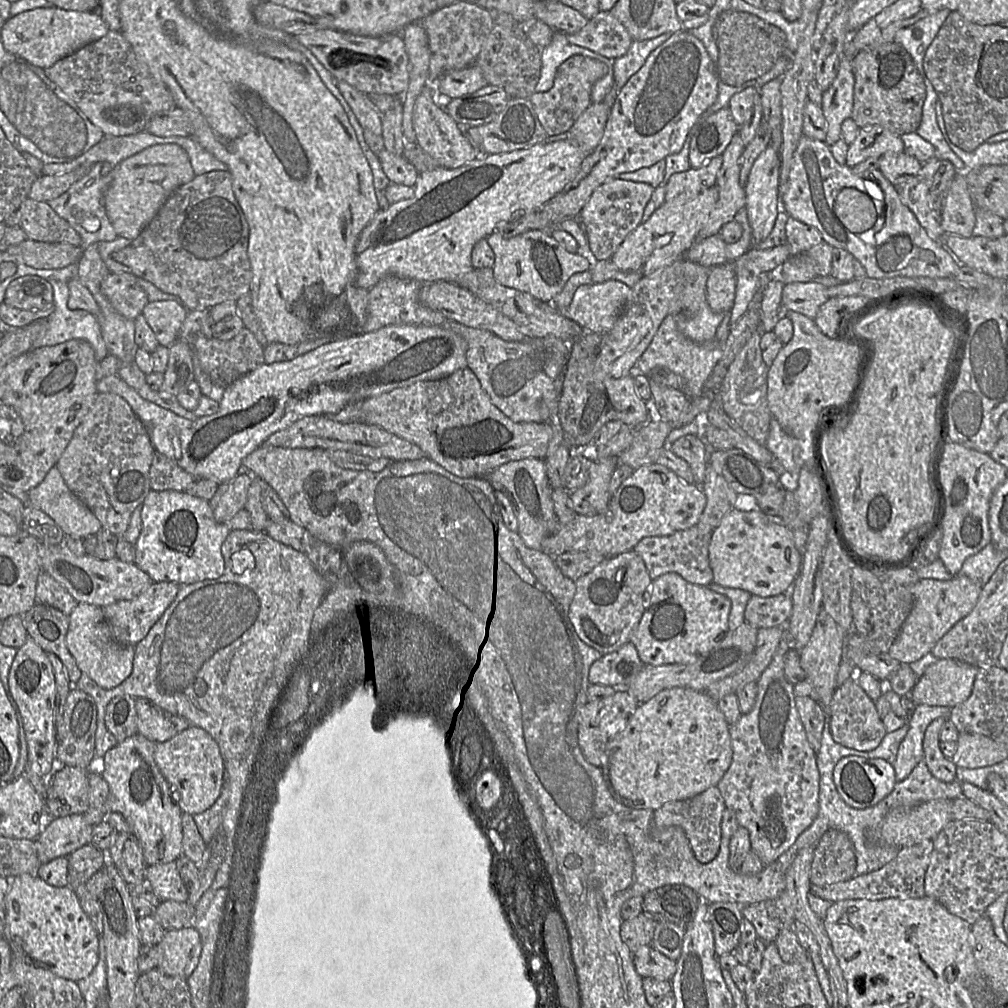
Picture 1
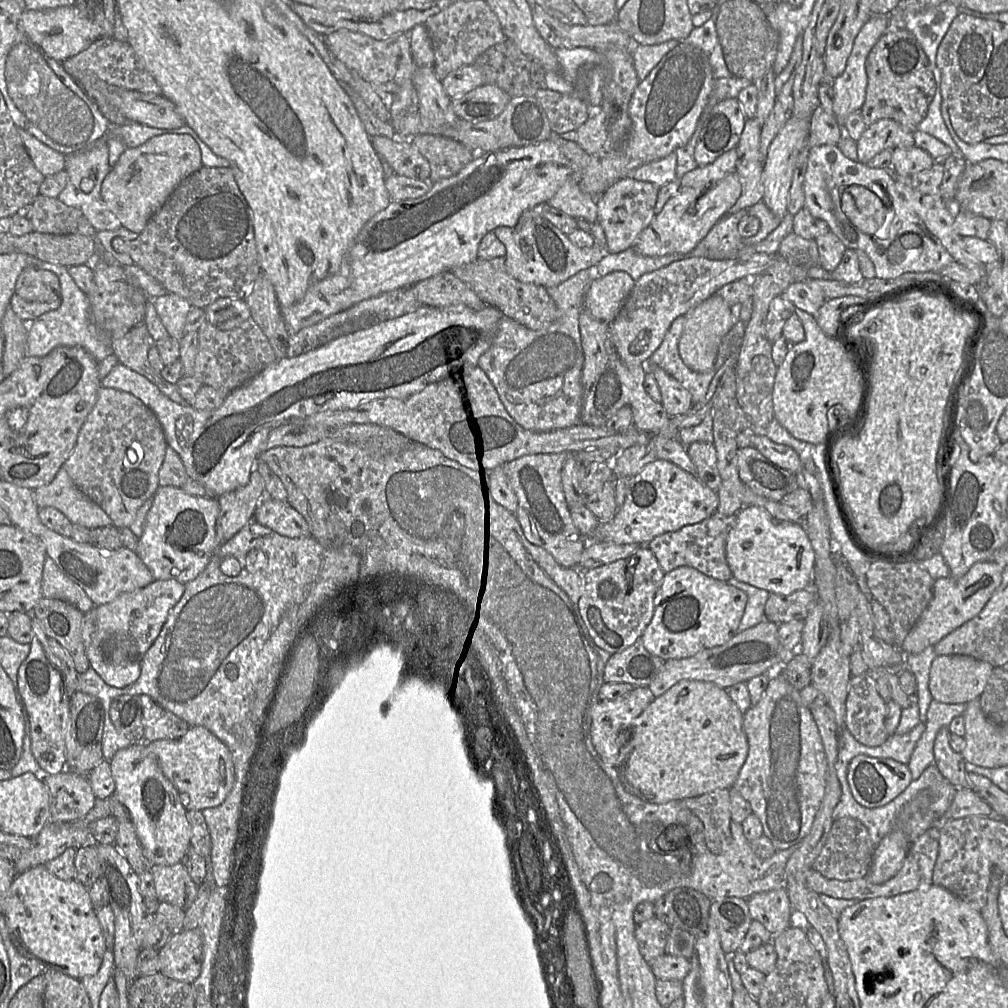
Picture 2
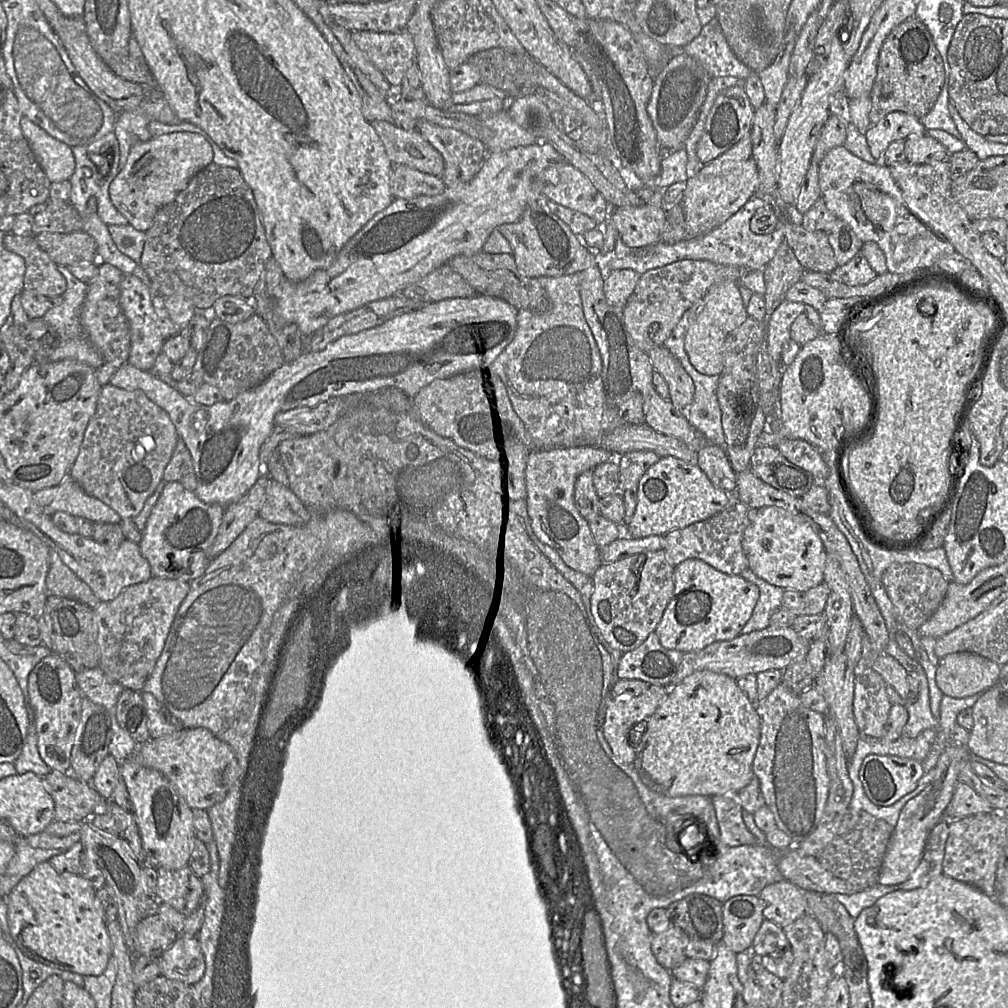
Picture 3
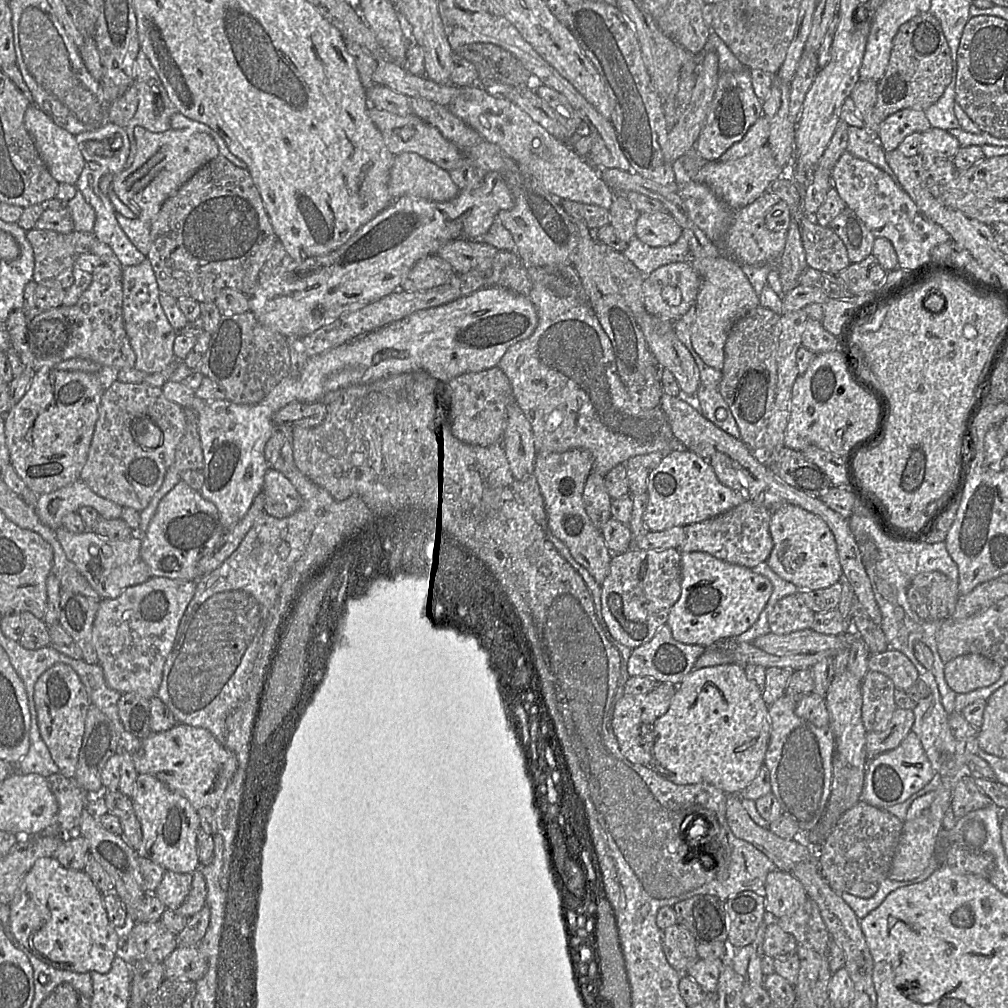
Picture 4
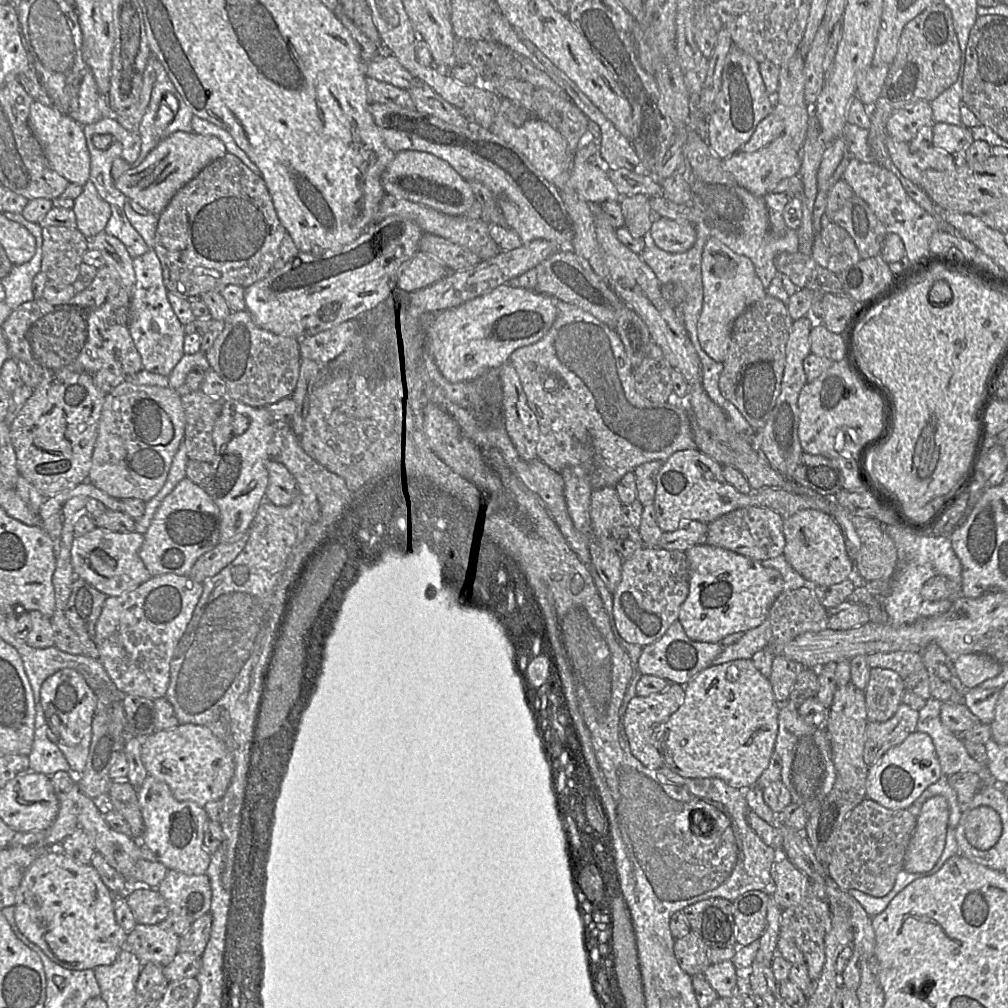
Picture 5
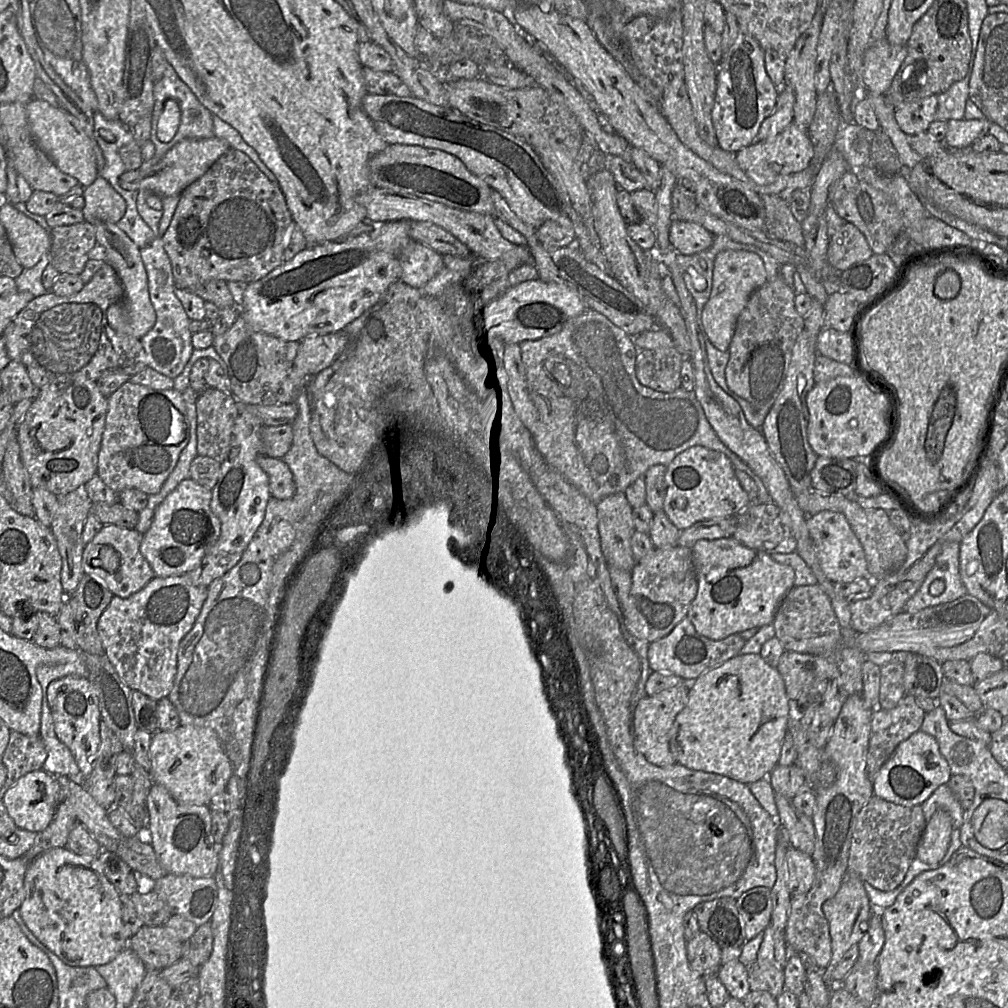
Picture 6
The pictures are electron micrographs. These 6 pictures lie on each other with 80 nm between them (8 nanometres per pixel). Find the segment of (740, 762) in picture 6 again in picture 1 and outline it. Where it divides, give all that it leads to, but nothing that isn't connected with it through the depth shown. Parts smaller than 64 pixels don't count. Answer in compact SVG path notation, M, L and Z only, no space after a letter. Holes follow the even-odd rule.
M674 687L658 693L655 697L640 704L635 713L630 717L625 727L613 736L607 754L607 765L600 767L612 788L615 796L625 805L636 809L657 810L667 803L692 798L707 789L715 787L722 779L732 762L732 747L730 740L730 728L723 713L718 708L718 702L713 700L705 691L696 691L690 688Z

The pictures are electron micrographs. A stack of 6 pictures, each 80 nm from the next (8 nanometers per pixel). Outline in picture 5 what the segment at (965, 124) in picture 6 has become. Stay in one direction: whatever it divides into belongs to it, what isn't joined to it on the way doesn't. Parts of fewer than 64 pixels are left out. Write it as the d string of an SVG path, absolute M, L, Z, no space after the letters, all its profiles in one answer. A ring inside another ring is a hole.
M943 122L933 124L932 146L951 155L961 156L974 141L971 129L963 125L951 125Z

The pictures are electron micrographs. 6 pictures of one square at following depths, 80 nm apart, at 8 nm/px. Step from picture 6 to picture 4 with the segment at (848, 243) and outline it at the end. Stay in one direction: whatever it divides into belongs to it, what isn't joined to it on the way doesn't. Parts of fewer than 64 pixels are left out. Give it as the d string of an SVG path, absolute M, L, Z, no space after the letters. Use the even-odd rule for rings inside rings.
M803 215L799 228L808 267L830 274L838 274L851 264L845 244L828 226L821 226L812 218Z

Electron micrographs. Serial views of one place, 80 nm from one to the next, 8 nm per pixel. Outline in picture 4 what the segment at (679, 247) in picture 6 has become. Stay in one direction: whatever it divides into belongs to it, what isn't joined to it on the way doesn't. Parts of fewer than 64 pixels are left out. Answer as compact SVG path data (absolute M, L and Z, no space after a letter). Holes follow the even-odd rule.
M644 212L636 222L635 237L651 247L670 246L681 235L681 226L669 213Z

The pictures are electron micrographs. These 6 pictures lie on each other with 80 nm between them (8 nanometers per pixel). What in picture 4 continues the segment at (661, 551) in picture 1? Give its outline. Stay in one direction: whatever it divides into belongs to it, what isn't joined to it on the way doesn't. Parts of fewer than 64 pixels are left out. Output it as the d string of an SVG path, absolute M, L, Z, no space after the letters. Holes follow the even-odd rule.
M750 501L714 518L685 526L685 539L678 548L683 553L705 552L725 562L753 569L765 562L773 549L770 535L772 511Z

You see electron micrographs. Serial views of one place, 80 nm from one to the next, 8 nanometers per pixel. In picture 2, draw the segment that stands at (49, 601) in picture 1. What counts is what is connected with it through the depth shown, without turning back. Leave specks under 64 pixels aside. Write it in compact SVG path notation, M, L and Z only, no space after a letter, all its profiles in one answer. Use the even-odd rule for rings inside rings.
M46 556L42 575L42 596L65 601L83 613L94 608L94 604L87 594L67 578L48 556Z

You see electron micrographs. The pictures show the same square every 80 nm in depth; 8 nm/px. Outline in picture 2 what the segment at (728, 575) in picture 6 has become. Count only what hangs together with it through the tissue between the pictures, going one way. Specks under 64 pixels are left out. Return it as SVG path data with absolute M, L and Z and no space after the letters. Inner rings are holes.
M689 566L667 573L655 596L655 611L640 641L653 656L664 661L687 658L702 650L724 645L736 633L748 602L747 594L737 587L709 577Z

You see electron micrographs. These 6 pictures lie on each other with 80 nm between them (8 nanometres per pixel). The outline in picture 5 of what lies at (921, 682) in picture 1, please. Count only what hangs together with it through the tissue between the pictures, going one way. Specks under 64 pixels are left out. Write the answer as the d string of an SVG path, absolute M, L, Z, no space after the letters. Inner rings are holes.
M980 653L961 655L954 660L952 666L963 688L966 690L993 679L1002 669L1002 664L998 661Z

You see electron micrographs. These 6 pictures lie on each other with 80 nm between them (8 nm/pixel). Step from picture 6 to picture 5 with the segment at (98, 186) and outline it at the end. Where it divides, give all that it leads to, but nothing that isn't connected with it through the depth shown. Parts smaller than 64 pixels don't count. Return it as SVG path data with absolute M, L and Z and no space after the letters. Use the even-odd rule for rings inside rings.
M87 181L72 207L76 228L87 238L103 231L112 214L111 205L100 196L93 182Z

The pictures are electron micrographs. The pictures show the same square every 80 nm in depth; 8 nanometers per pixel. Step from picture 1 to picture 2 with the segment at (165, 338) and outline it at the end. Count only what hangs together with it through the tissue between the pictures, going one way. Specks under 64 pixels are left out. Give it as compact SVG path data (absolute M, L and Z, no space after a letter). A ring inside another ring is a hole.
M166 294L153 301L169 337L180 340L184 336L184 326L193 307L187 300L176 294Z

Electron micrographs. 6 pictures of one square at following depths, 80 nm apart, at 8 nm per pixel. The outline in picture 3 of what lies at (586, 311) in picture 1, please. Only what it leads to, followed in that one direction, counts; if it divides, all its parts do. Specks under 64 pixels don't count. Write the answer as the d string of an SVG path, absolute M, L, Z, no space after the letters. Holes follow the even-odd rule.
M616 269L604 279L604 294L609 304L624 307L632 295L639 275L631 269Z

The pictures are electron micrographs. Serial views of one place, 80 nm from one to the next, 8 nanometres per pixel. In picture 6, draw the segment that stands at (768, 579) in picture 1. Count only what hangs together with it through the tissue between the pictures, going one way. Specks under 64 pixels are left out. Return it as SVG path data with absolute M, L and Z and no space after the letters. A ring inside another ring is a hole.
M822 511L808 516L807 528L815 549L819 566L825 577L835 583L850 583L869 576L867 560L861 542L846 517L835 511Z

